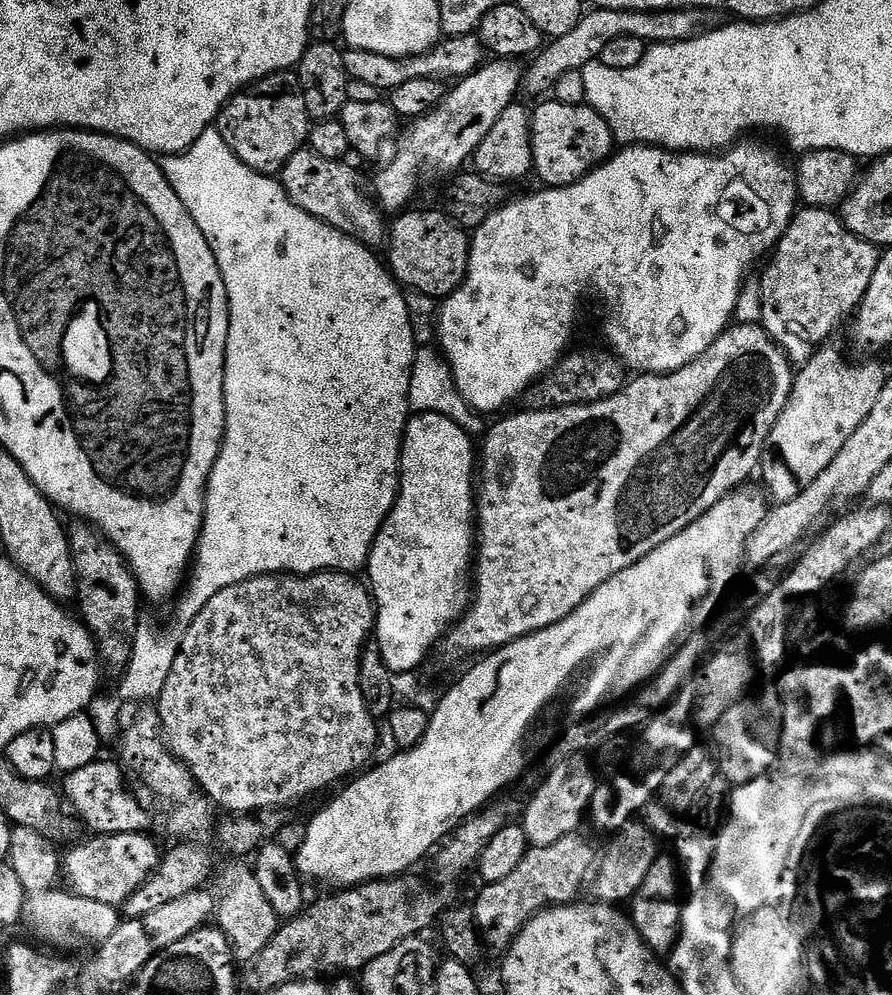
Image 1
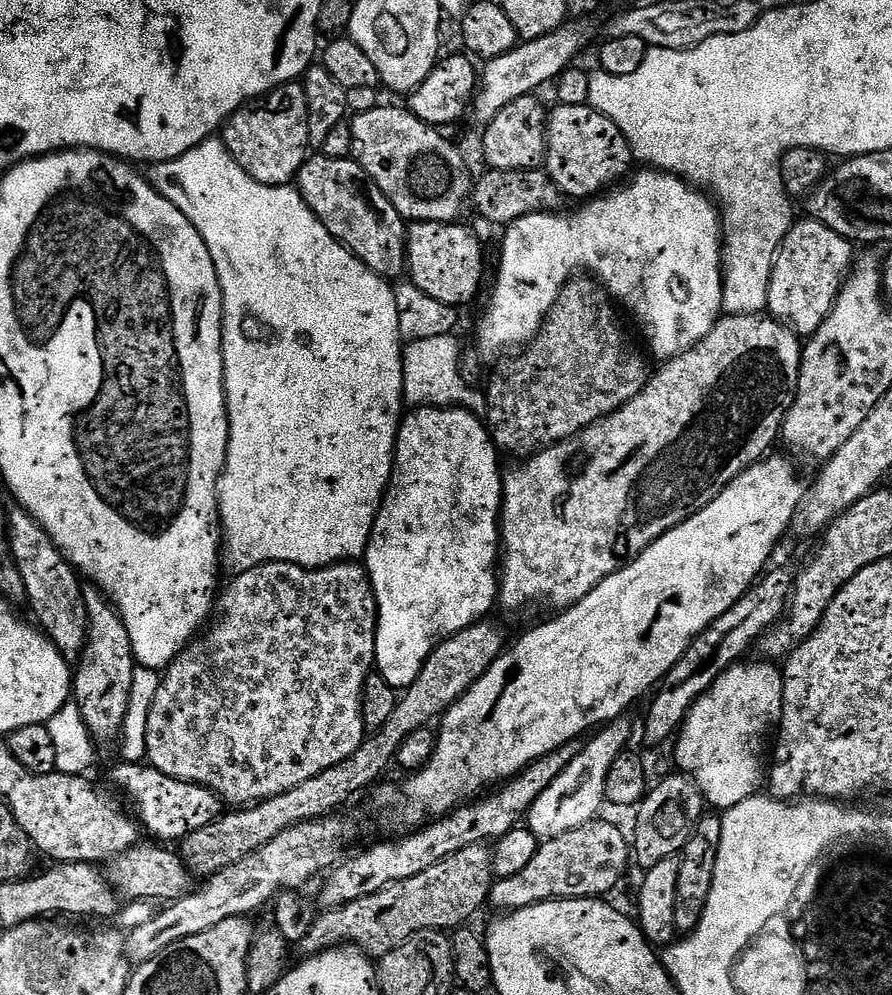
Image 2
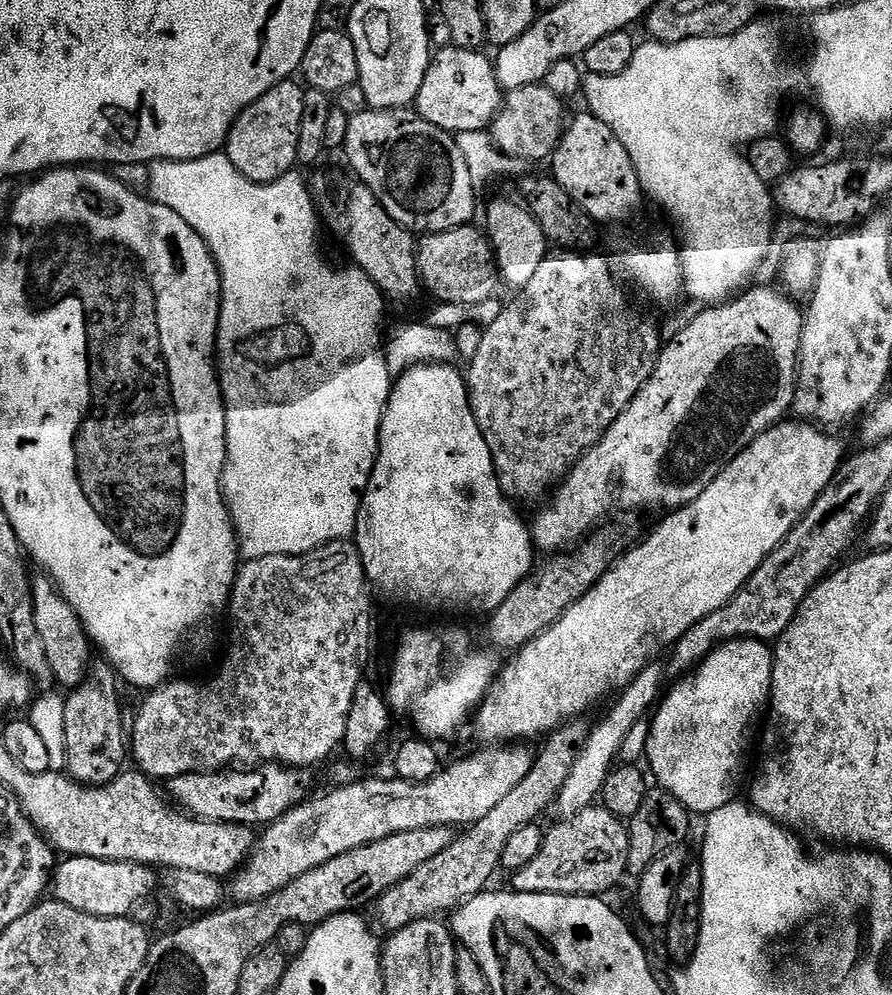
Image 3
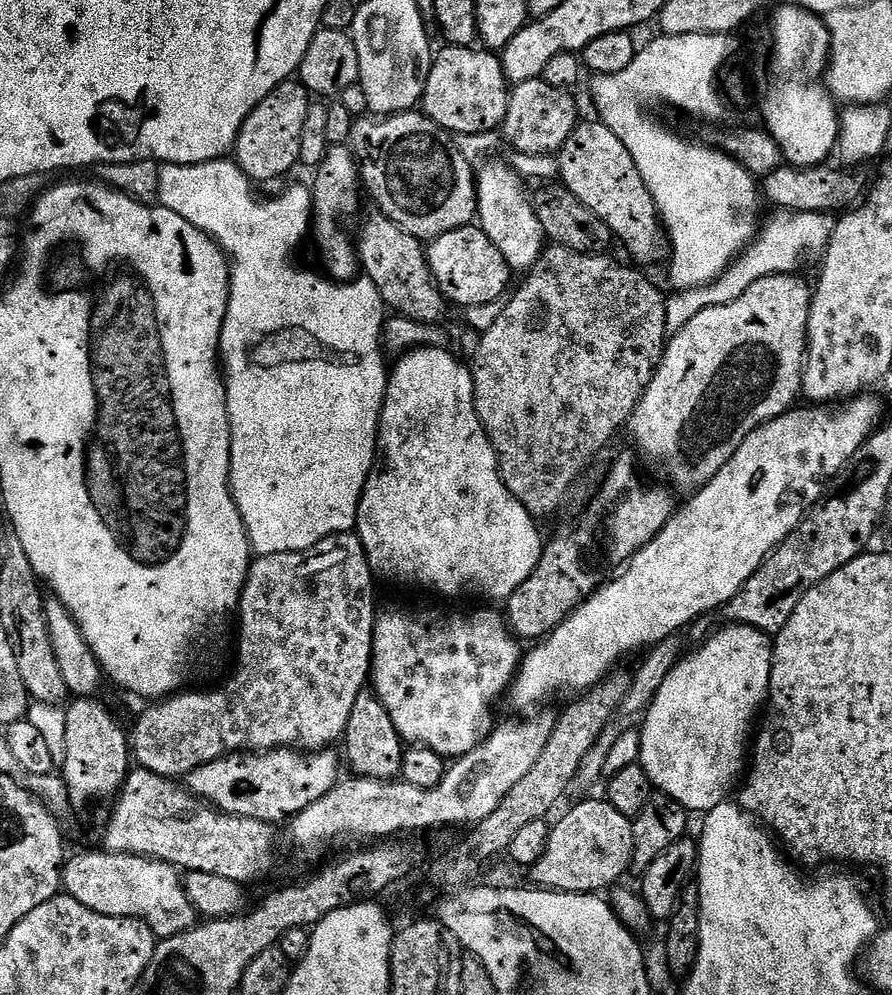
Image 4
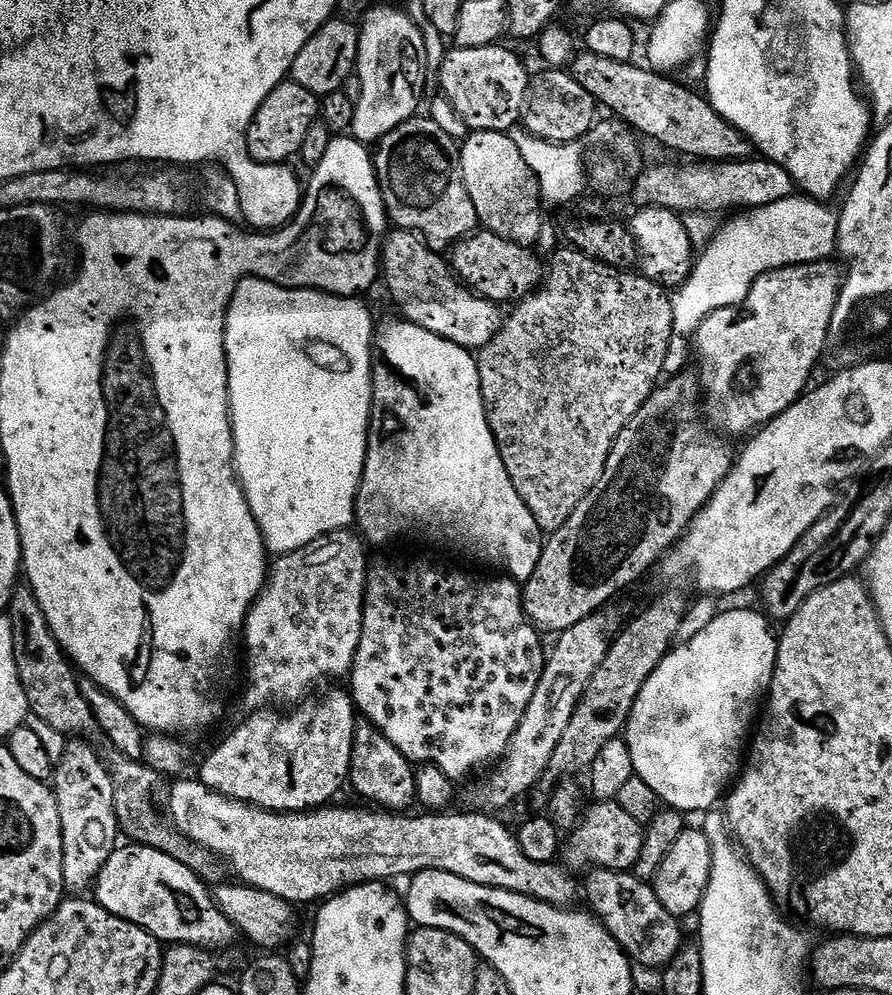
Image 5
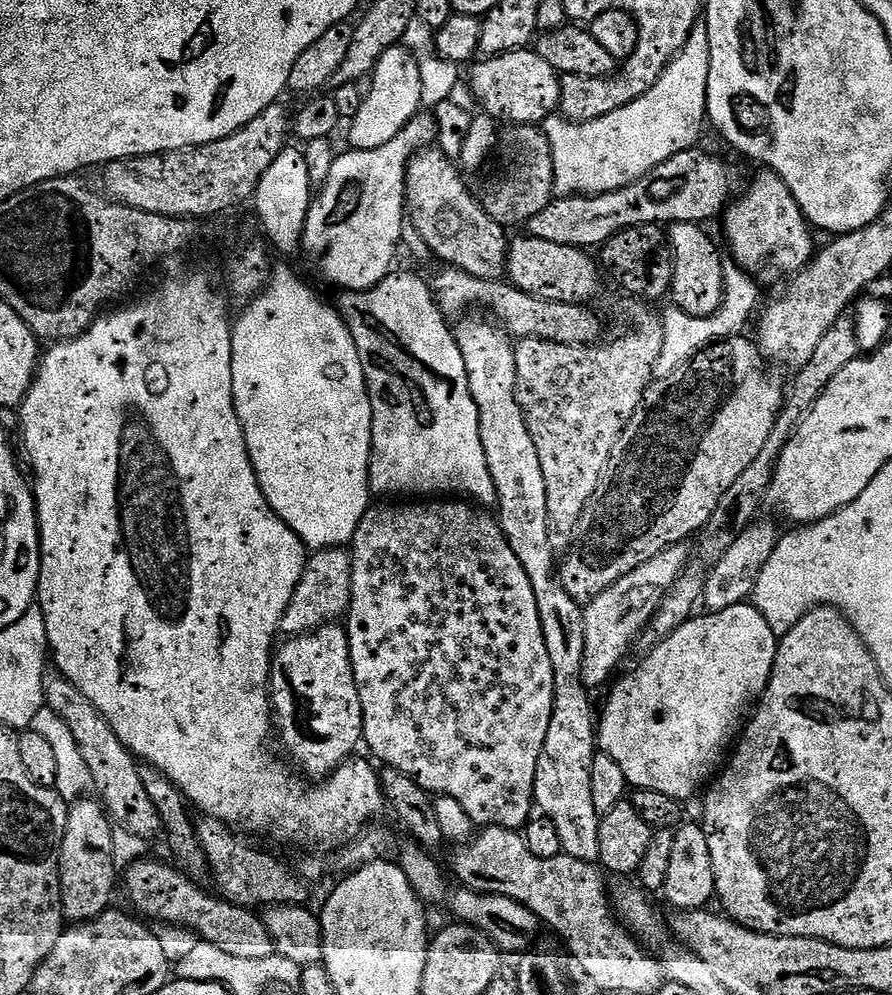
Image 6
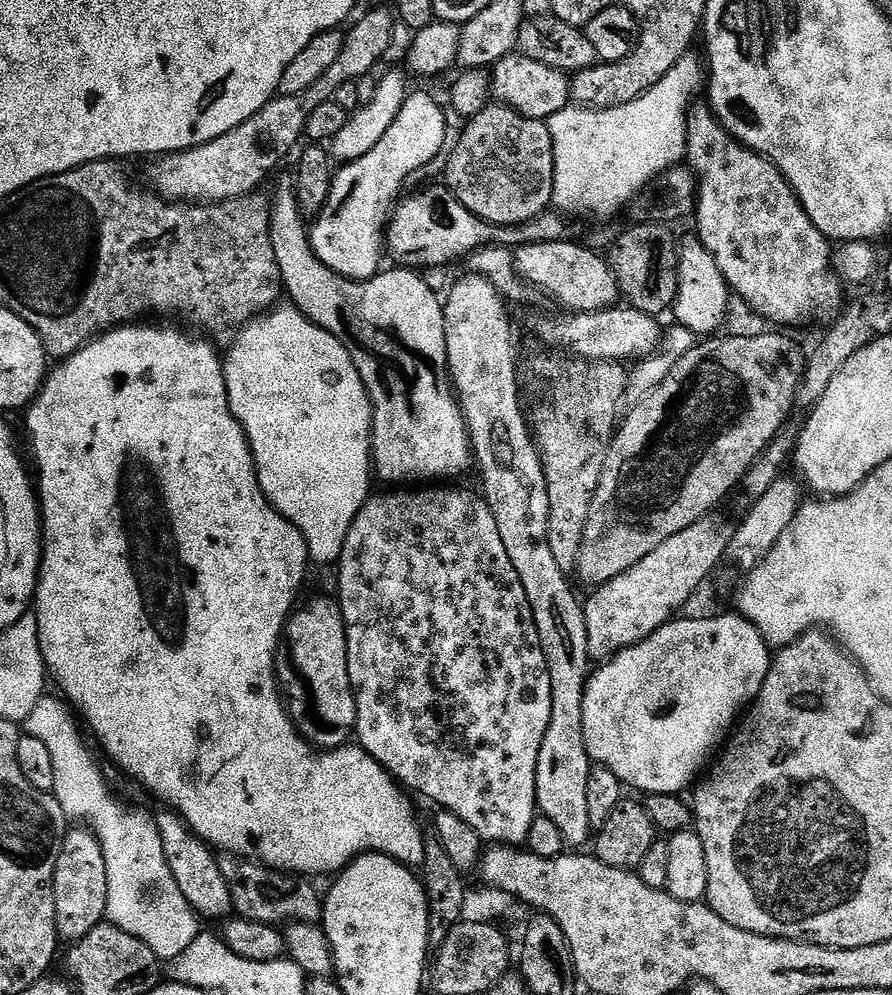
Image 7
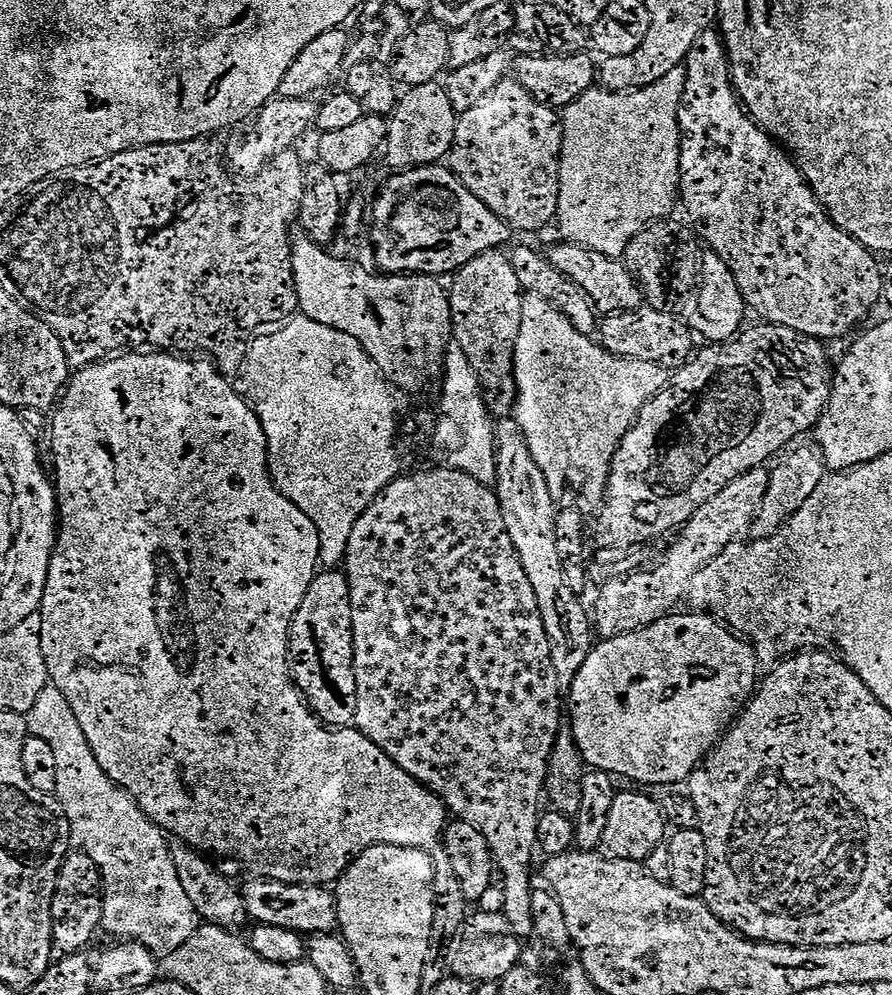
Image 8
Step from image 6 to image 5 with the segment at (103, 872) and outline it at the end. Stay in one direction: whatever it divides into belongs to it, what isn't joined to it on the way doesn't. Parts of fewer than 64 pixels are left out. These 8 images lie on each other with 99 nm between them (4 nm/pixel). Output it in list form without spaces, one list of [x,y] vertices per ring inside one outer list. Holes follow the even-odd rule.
[[[72,742],[64,749],[54,768],[54,791],[58,802],[58,818],[62,822],[63,846],[63,882],[65,891],[72,896],[82,896],[89,893],[103,871],[105,862],[115,851],[120,832],[120,823],[114,810],[114,788],[108,769],[104,767],[99,753],[86,742]]]

